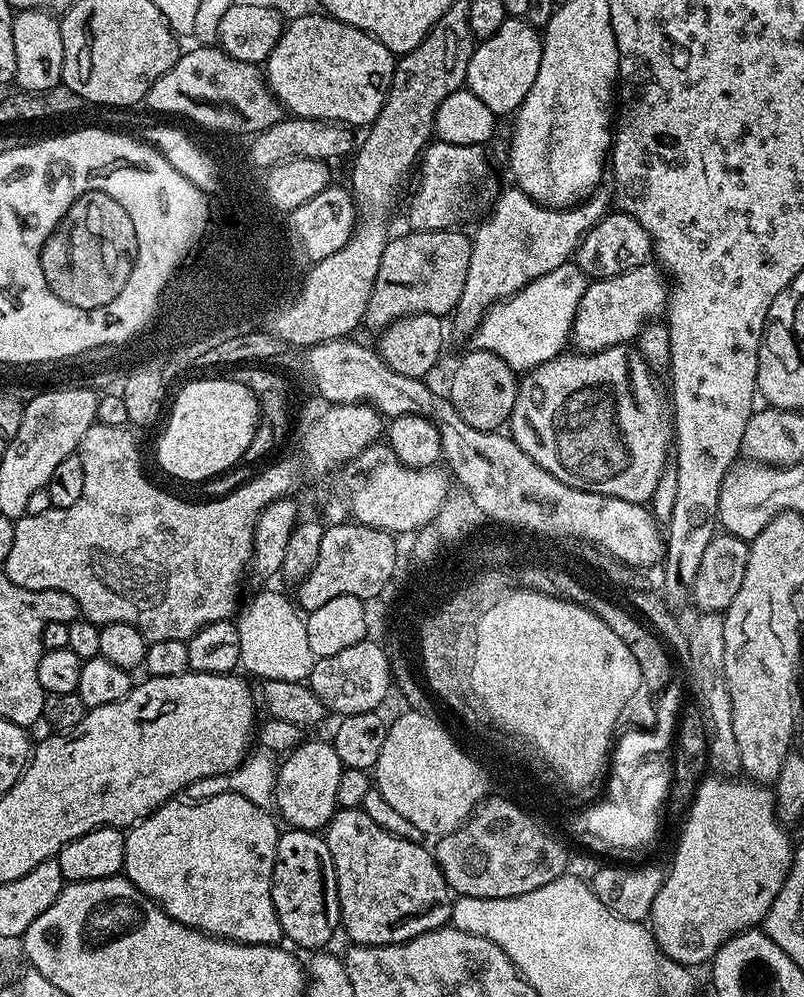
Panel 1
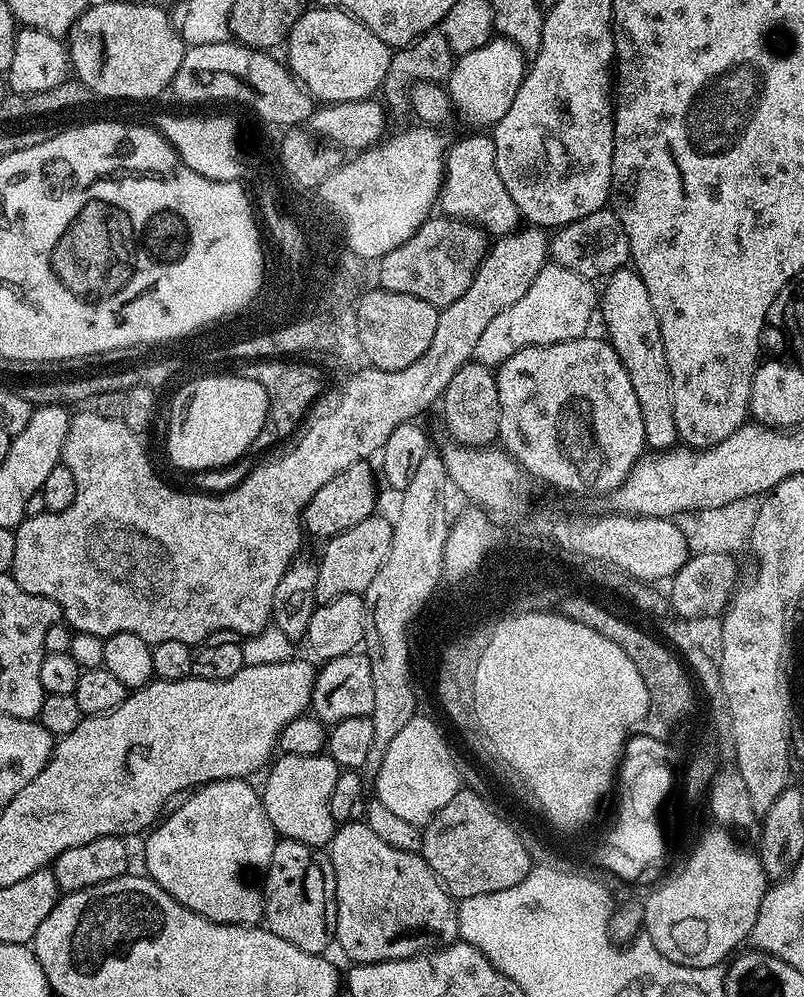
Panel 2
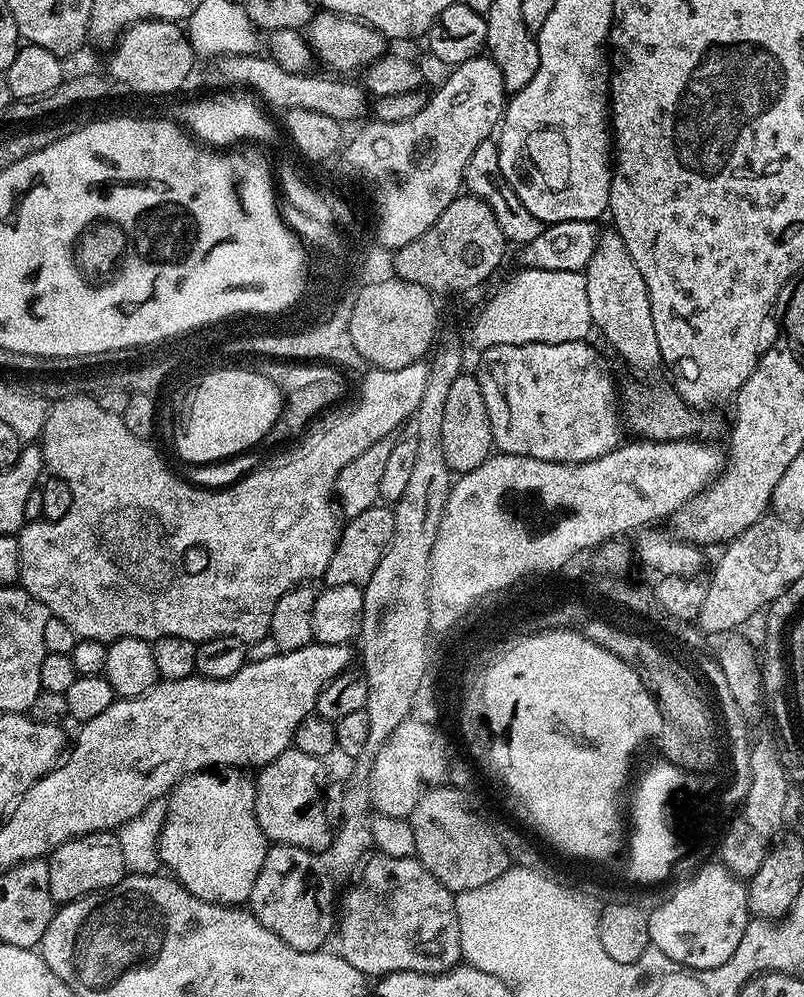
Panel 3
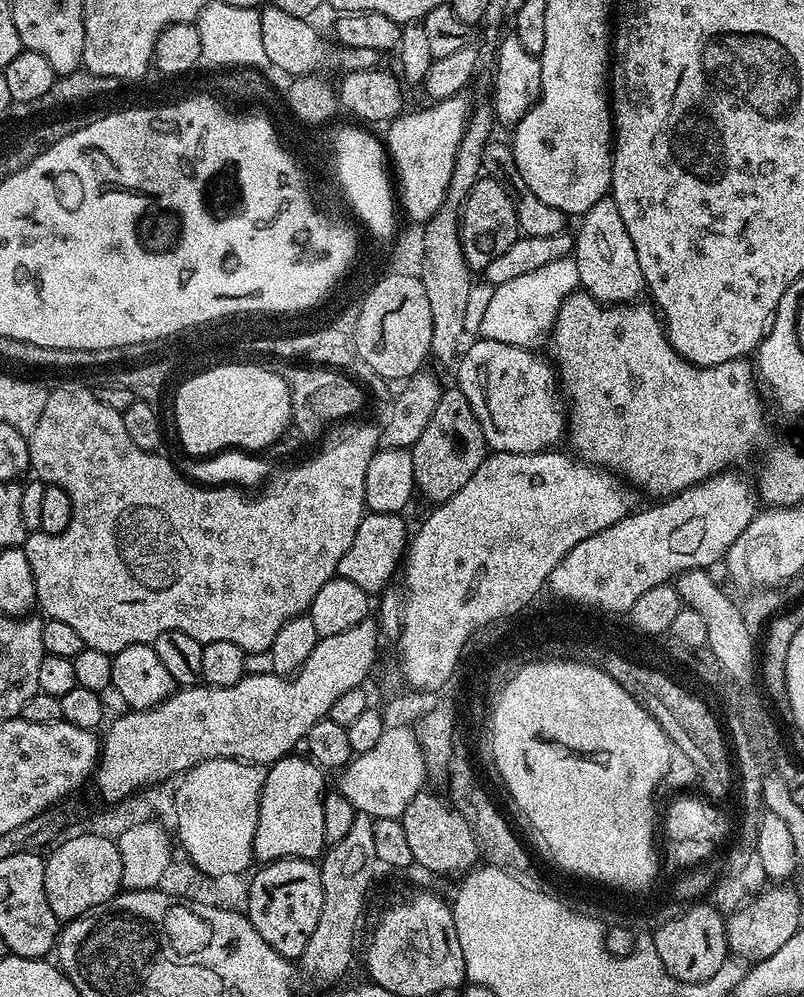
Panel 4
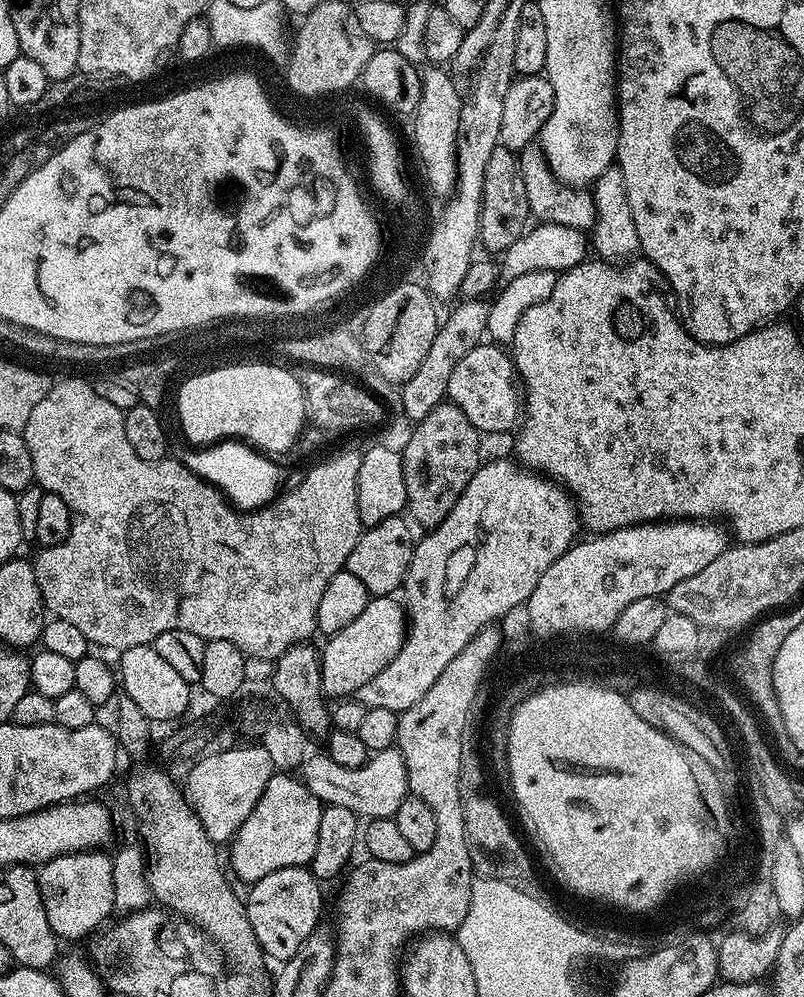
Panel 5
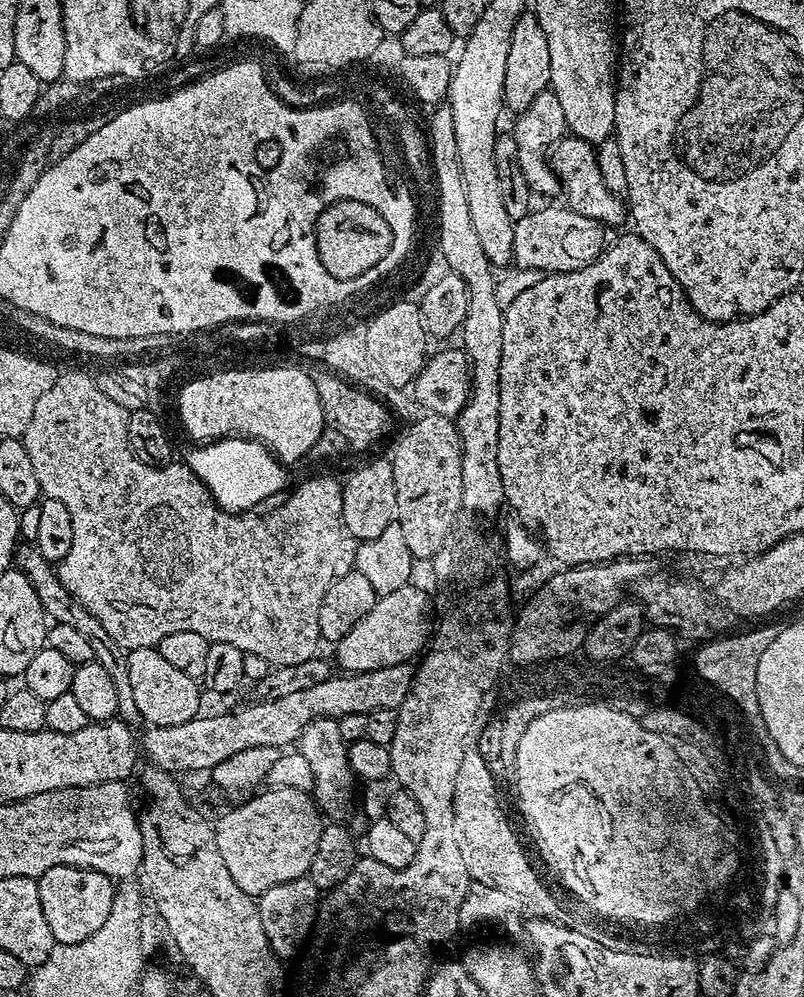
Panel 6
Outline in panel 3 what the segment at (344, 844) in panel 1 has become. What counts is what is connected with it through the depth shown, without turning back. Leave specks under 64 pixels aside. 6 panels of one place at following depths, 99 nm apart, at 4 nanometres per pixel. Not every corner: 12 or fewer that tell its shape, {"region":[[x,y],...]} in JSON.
{"region":[[369,855],[340,955],[369,978],[461,963],[456,897],[415,858]]}

